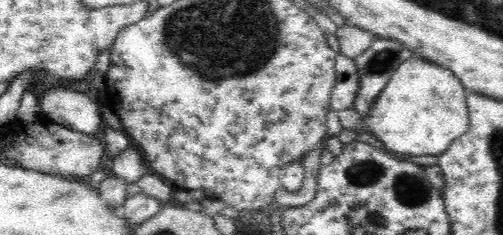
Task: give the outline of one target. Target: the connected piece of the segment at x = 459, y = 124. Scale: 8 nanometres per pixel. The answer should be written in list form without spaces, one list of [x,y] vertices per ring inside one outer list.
[[[413,56],[410,60],[402,62],[386,84],[386,88],[380,92],[376,104],[368,112],[368,118],[364,118],[366,131],[370,131],[385,144],[389,150],[398,154],[410,156],[438,156],[468,130],[470,117],[467,107],[467,96],[460,79],[442,65],[436,65],[428,59]]]

